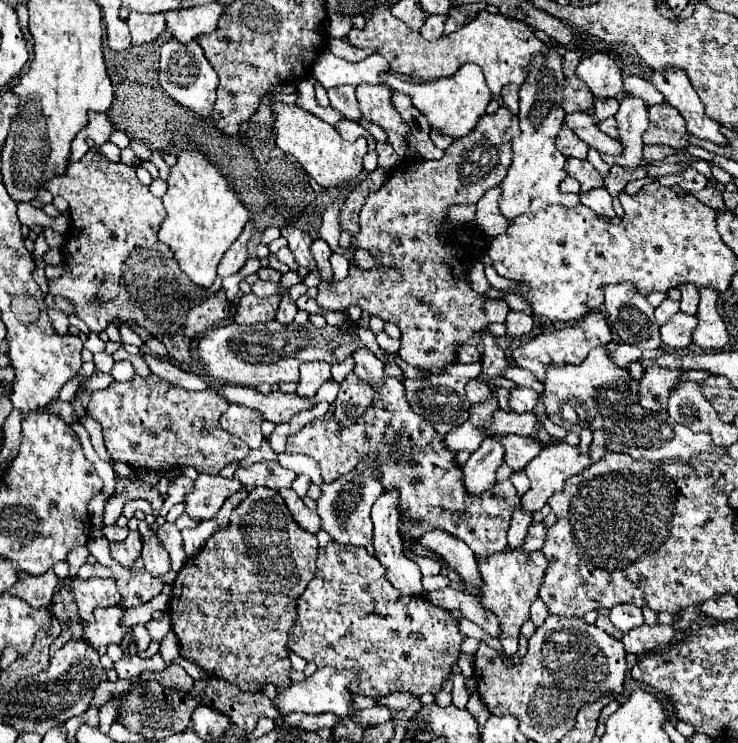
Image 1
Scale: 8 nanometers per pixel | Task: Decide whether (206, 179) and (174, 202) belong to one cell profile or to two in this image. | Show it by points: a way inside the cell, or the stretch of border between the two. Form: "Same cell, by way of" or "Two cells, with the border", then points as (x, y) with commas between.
Same cell, by way of (190, 193)

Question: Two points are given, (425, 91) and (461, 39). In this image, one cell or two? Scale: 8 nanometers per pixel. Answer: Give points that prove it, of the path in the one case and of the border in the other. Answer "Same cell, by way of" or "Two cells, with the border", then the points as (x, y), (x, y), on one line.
Two cells, with the border (413, 81), (434, 81), (438, 78), (452, 76), (462, 64), (474, 63), (482, 68), (486, 84), (493, 97)

